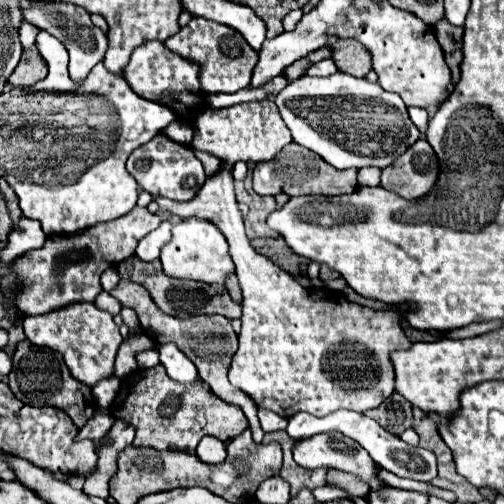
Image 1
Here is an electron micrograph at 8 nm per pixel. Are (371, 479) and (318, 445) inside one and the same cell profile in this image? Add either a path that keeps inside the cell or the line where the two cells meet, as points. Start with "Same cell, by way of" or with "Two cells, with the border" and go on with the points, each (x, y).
Same cell, by way of (342, 458), (325, 448)

